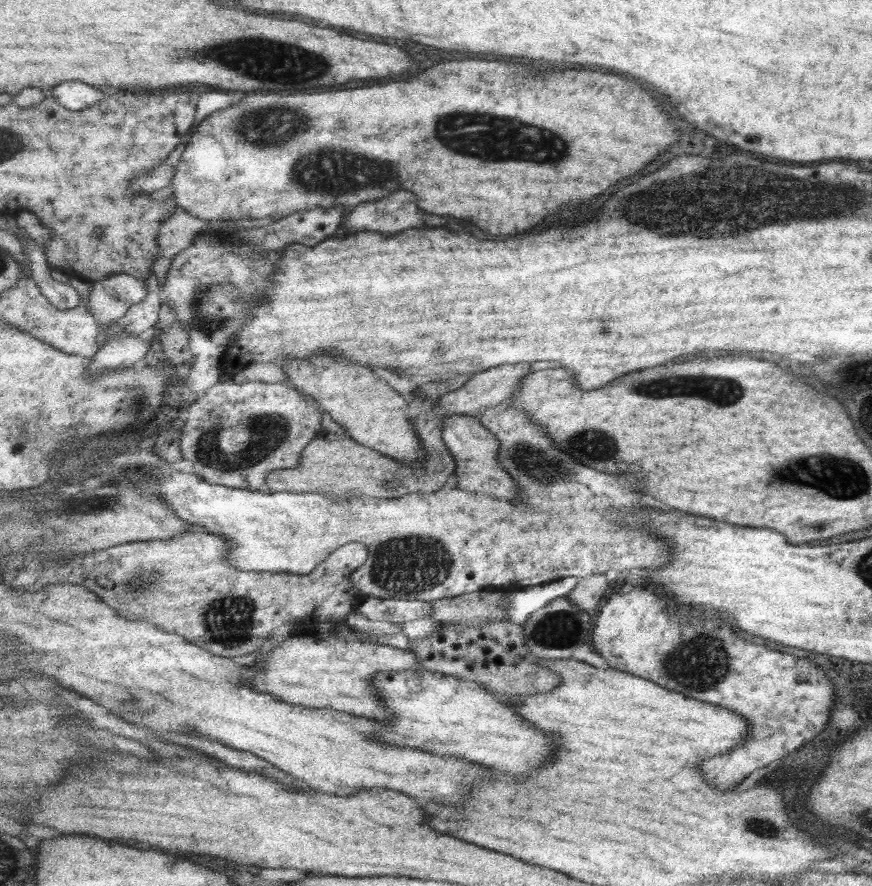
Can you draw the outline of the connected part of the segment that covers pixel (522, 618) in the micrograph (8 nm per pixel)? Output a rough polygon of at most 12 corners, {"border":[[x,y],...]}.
{"border":[[569,576],[508,592],[508,620],[523,626],[535,611],[568,596]]}

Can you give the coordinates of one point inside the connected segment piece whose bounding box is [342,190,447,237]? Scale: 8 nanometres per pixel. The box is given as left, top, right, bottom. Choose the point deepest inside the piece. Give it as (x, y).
(390, 215)

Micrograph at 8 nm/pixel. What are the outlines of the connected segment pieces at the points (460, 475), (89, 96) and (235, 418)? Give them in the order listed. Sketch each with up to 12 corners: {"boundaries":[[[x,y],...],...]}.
{"boundaries":[[[448,412],[452,479],[468,492],[518,500],[500,442],[478,417]],[[63,82],[51,96],[69,110],[106,101],[95,86]],[[225,380],[180,450],[207,482],[268,492],[325,432],[297,388]]]}

